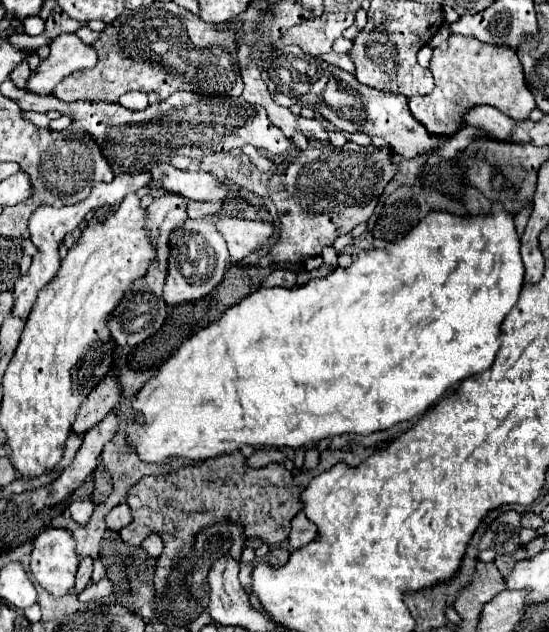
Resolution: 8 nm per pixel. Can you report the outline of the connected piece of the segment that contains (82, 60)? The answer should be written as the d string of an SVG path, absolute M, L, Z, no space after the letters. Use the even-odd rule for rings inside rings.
M75 33L59 35L51 41L51 53L29 77L29 91L35 95L51 95L55 85L79 69L91 69L97 63L93 45L83 43Z

